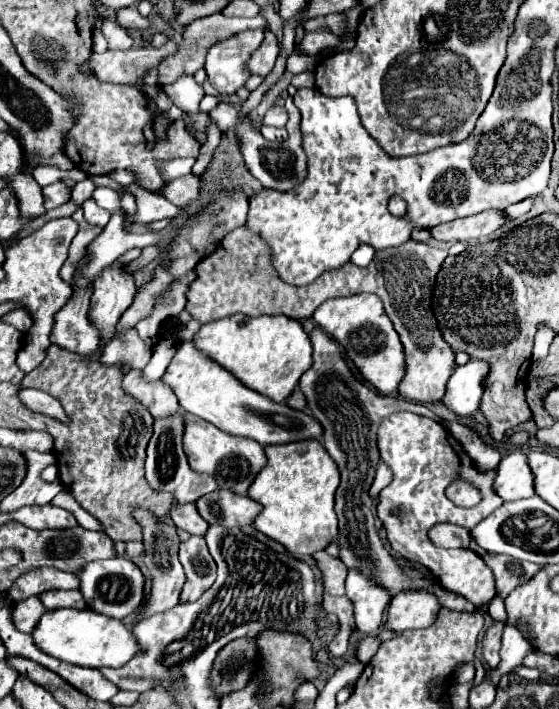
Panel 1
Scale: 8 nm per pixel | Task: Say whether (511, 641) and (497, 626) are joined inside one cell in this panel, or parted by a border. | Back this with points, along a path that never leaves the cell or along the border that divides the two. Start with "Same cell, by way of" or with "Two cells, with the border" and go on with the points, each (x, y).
Two cells, with the border (491, 669), (496, 669), (496, 667), (499, 665), (499, 652), (502, 648), (502, 635), (503, 630), (505, 629), (505, 625)

